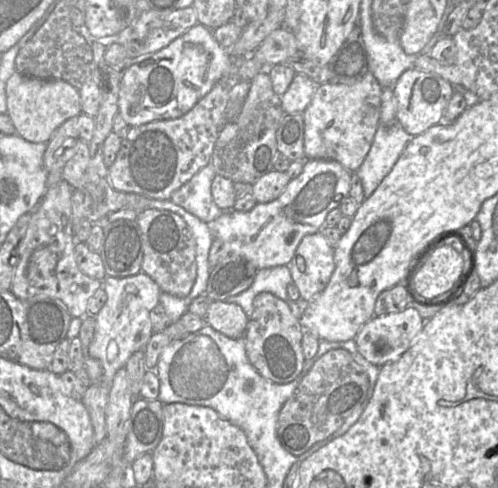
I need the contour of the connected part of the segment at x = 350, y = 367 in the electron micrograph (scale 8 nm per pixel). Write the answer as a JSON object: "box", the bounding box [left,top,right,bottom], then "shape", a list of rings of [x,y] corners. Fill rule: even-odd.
{"box":[277,349,369,456],"shape":[[[344,349],[326,352],[315,361],[278,415],[277,436],[283,448],[294,456],[301,455],[319,441],[333,434],[367,396],[369,378],[363,368]]]}

